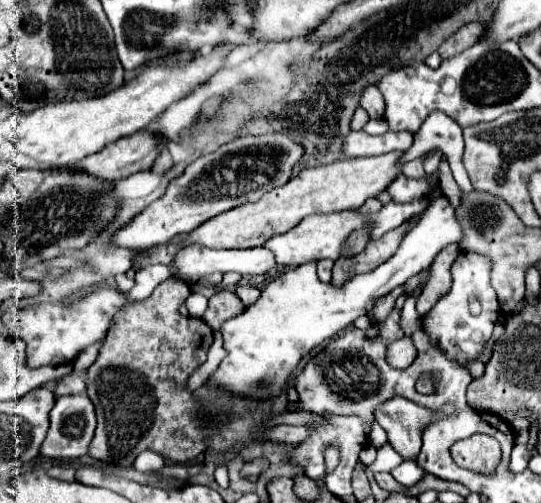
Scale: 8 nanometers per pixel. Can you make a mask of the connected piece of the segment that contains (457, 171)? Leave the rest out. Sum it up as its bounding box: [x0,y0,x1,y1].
[403,112,473,192]

